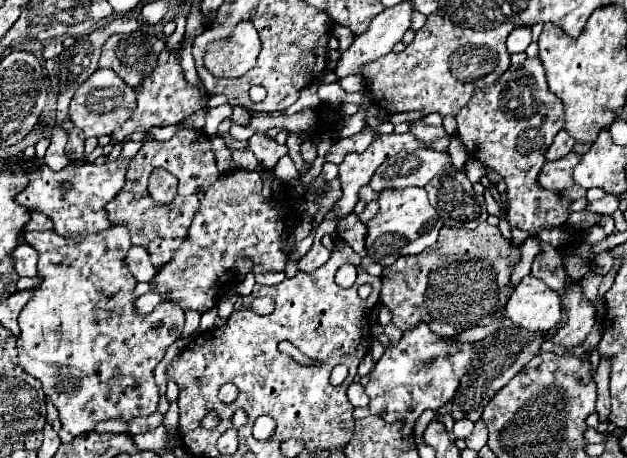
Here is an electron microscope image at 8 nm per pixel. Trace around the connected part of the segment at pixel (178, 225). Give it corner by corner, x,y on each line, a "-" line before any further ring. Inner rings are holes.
178,124
178,132
168,142
144,142
140,152
130,160
124,188
106,204
108,218
112,224
124,224
132,234
132,244
146,248
152,264
162,268
174,258
174,252
186,240
192,218
200,208
200,196
218,176
220,172
216,168
216,158
210,150
208,136
198,130
182,130
-
152,168
164,168
178,176
180,186
172,204
158,204
150,198
148,176
152,174

